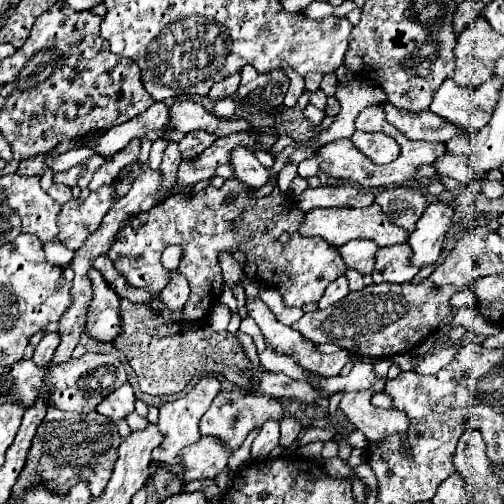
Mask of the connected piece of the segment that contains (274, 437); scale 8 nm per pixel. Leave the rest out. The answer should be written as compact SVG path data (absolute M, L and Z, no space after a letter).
M268 421L262 425L258 437L252 443L252 457L268 457L274 447L280 445L280 431L278 431L278 421Z

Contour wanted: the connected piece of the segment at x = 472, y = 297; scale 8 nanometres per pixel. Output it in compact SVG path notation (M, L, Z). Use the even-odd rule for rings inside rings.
M464 289L464 291L456 293L456 297L452 297L450 305L454 309L464 309L464 307L470 307L474 301L476 301L476 293L472 293L472 289Z

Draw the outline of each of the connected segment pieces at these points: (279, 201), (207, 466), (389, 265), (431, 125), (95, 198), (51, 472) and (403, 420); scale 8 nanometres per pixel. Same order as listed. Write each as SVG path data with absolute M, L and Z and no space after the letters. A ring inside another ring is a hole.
M228 179L220 189L208 185L194 195L172 195L162 205L156 205L148 213L130 219L118 233L112 249L108 251L108 257L132 287L160 293L170 281L170 271L166 271L160 263L162 251L168 245L184 247L184 259L178 267L178 273L184 275L190 283L190 301L186 309L172 313L160 301L150 303L150 309L168 321L194 323L210 315L222 293L222 269L218 263L218 253L222 249L230 249L234 253L242 265L242 271L250 279L256 275L260 283L276 287L284 295L286 305L302 307L310 301L318 301L324 295L328 283L346 273L346 265L340 261L342 257L324 239L298 235L304 213L294 205L290 193L284 195L276 187L268 197L250 199L250 191L252 189L246 189L242 181ZM234 191L238 191L236 201L224 205L224 197L234 197ZM282 233L290 235L286 245L278 241Z
M200 437L198 443L186 447L182 453L182 465L186 467L186 481L192 479L214 479L226 469L230 451L224 449L222 441L216 437Z
M406 243L382 247L376 253L374 283L408 283L418 273L418 267L410 265L410 247Z
M384 103L382 107L384 107L384 113L386 113L386 121L392 123L398 131L402 131L408 139L420 139L420 141L442 141L442 143L446 143L446 141L450 141L454 135L458 135L460 131L464 131L464 129L460 129L460 127L456 127L456 125L452 125L452 123L440 119L440 117L436 117L432 111L408 113L406 109L396 109L392 103Z
M102 185L86 199L68 201L58 217L58 241L76 251L84 245L86 237L100 227L104 215L112 209L116 197L116 185Z
M50 409L46 413L46 419L40 423L40 429L36 431L36 437L32 439L26 467L12 487L10 497L24 497L24 489L28 489L28 485L34 485L36 475L38 485L48 485L52 493L68 493L68 489L80 479L88 481L92 497L100 497L106 489L106 483L110 481L120 441L122 437L118 435L116 423L96 411L80 415Z
M370 391L342 393L340 409L348 421L366 435L368 441L380 441L392 433L404 437L408 429L408 417L396 409L378 409L370 403Z

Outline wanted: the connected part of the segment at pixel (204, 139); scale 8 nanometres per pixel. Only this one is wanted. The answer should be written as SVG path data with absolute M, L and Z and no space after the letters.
M196 129L196 131L190 131L184 135L182 141L178 141L178 149L182 151L182 157L188 159L188 161L194 161L204 149L208 149L218 137L214 133L208 133L208 131L202 131L202 129Z

